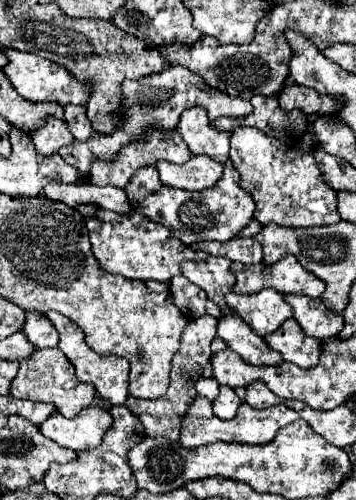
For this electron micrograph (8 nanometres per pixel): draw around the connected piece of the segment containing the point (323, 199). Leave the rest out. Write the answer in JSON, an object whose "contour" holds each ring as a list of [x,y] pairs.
{"contour":[[[240,126],[230,136],[230,158],[240,172],[240,182],[256,202],[254,218],[260,224],[276,222],[280,226],[308,228],[308,226],[328,226],[340,222],[336,210],[336,192],[320,180],[320,170],[316,168],[312,152],[302,154],[294,142],[276,140],[266,136],[258,128]]]}

